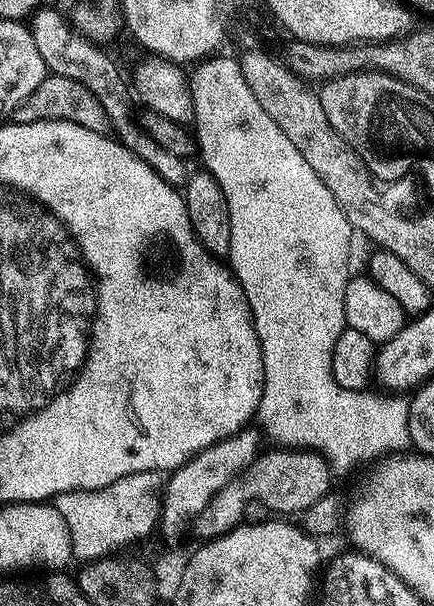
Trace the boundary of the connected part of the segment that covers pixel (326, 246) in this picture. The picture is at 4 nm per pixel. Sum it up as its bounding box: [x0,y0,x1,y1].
[189,54,411,473]

